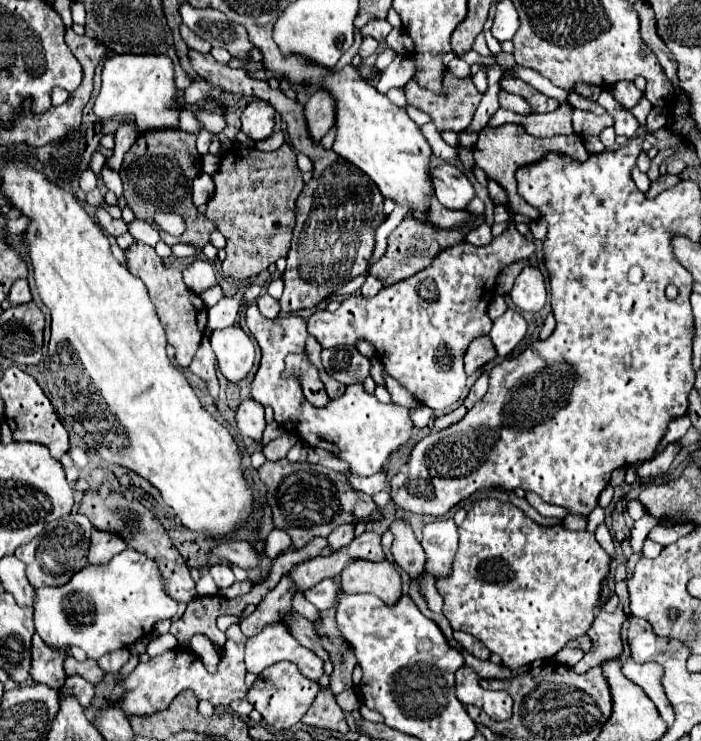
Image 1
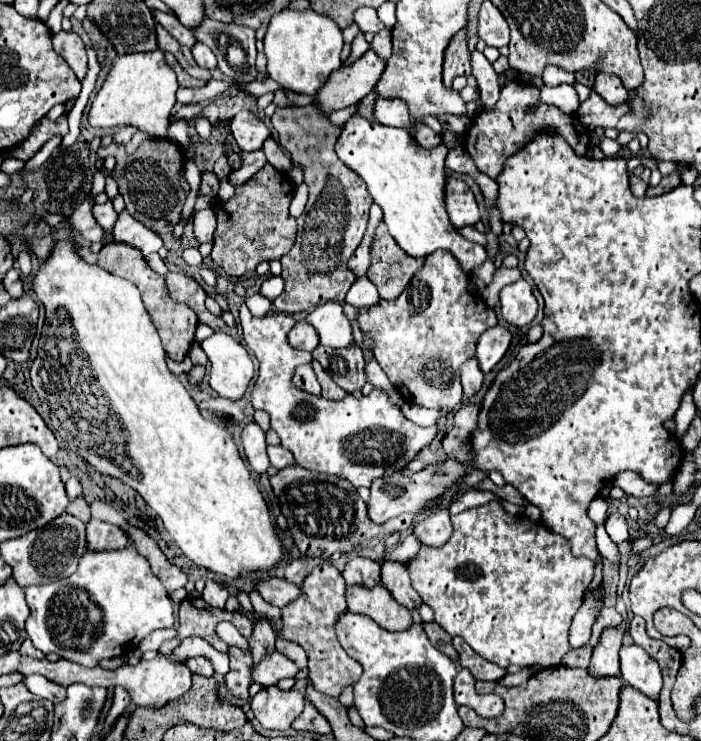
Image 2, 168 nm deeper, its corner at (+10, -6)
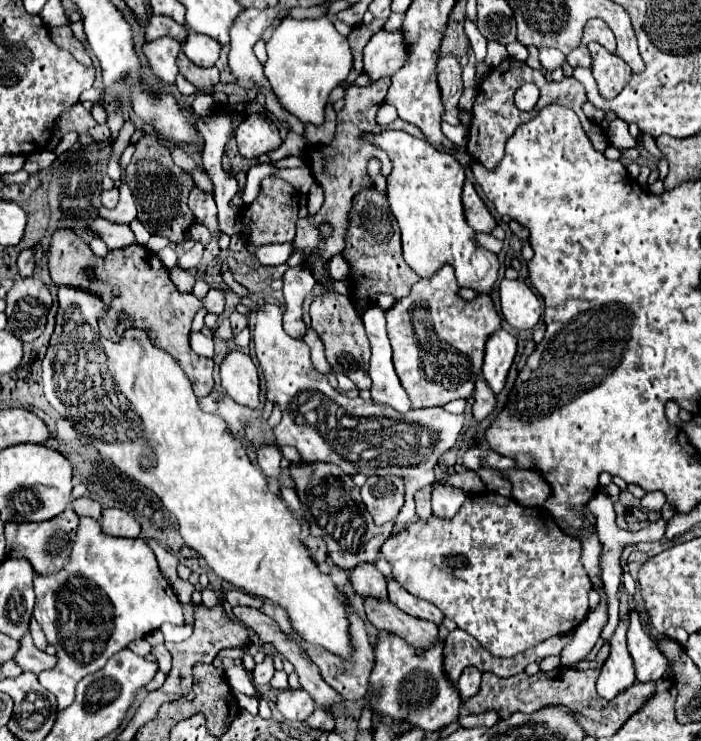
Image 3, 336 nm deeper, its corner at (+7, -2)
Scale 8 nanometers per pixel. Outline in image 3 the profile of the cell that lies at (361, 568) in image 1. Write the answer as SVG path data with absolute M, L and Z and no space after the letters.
M364 597L364 611L368 621L376 629L386 629L402 639L406 639L410 645L414 645L418 651L428 649L426 645L432 645L438 637L438 627L432 621L408 617L408 613L396 609L390 599L376 599L376 597Z

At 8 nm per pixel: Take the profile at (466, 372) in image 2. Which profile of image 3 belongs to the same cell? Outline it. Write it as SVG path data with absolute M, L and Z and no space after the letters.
M476 377L476 387L474 387L474 405L472 405L472 411L474 411L474 417L478 421L482 421L486 415L492 413L496 405L496 399L494 399L494 393L492 389L488 387L488 383L484 381L484 377Z

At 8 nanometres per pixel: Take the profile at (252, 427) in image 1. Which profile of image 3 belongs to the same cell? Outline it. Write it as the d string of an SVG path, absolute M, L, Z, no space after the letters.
M260 445L256 453L258 453L258 465L264 471L264 475L270 479L278 479L280 477L280 459L282 459L278 447Z

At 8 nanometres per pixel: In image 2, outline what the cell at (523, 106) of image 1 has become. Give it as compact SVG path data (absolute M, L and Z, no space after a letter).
M481 51L471 53L471 69L477 79L479 91L481 91L481 103L484 109L495 107L495 101L499 99L499 75L495 73L493 65L487 61L487 57Z

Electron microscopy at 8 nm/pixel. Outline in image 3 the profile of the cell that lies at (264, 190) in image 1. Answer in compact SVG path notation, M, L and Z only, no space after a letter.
M274 175L266 177L256 201L246 205L242 209L242 215L240 215L242 225L246 225L250 229L248 241L252 245L256 245L256 247L294 241L296 221L298 221L298 201L300 201L298 199L298 191L290 183L286 183L284 179L274 177Z

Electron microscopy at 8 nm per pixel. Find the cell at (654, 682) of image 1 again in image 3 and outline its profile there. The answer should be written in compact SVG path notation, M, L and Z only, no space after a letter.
M630 613L630 627L628 627L628 651L632 655L636 667L636 679L642 683L658 681L666 675L668 659L658 651L652 637L640 625L638 613Z

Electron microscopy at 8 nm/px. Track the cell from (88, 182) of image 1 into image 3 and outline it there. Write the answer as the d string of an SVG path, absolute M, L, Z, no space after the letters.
M96 219L90 223L90 231L100 237L108 249L120 249L120 247L128 247L132 243L136 243L134 233L128 225L116 225L112 221L106 219Z

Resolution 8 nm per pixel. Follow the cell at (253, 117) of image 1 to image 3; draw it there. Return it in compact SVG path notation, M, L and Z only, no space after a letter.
M250 113L236 129L238 151L246 159L256 159L258 155L268 153L270 149L280 147L280 131L260 113Z

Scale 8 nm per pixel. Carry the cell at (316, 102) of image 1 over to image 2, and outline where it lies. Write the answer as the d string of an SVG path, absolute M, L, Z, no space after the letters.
M369 49L357 63L331 73L325 87L317 91L319 107L329 115L331 111L359 103L373 91L383 69L385 61L373 49Z

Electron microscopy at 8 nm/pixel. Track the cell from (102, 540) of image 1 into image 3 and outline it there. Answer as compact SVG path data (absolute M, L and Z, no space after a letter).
M104 509L102 519L100 519L100 527L104 529L106 535L112 535L112 537L130 537L130 539L134 539L134 537L140 535L138 521L134 521L122 509Z

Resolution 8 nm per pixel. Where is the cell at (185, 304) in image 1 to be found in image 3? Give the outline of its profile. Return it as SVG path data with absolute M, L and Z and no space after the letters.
M58 229L52 235L48 249L48 267L50 277L56 285L72 285L102 295L102 299L110 305L108 315L100 319L100 333L106 339L120 339L120 333L126 327L148 327L154 333L154 341L176 359L186 377L192 381L194 393L198 397L204 397L212 391L214 363L212 359L200 357L190 349L188 335L192 319L200 309L206 309L214 315L222 314L225 300L220 291L210 289L208 297L204 299L196 297L194 293L178 293L168 277L168 269L148 247L130 245L124 249L110 249L106 257L96 257L90 251L88 243L76 237L76 233L70 229Z

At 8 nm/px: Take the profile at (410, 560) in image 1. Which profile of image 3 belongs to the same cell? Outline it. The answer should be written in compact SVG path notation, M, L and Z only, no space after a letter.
M392 577L388 579L388 597L390 601L402 609L404 613L412 615L412 617L420 617L420 619L428 619L436 625L442 623L444 615L440 613L440 609L436 609L436 605L432 605L430 601L424 601L424 599L418 599L414 595L410 595L400 583L396 583Z

